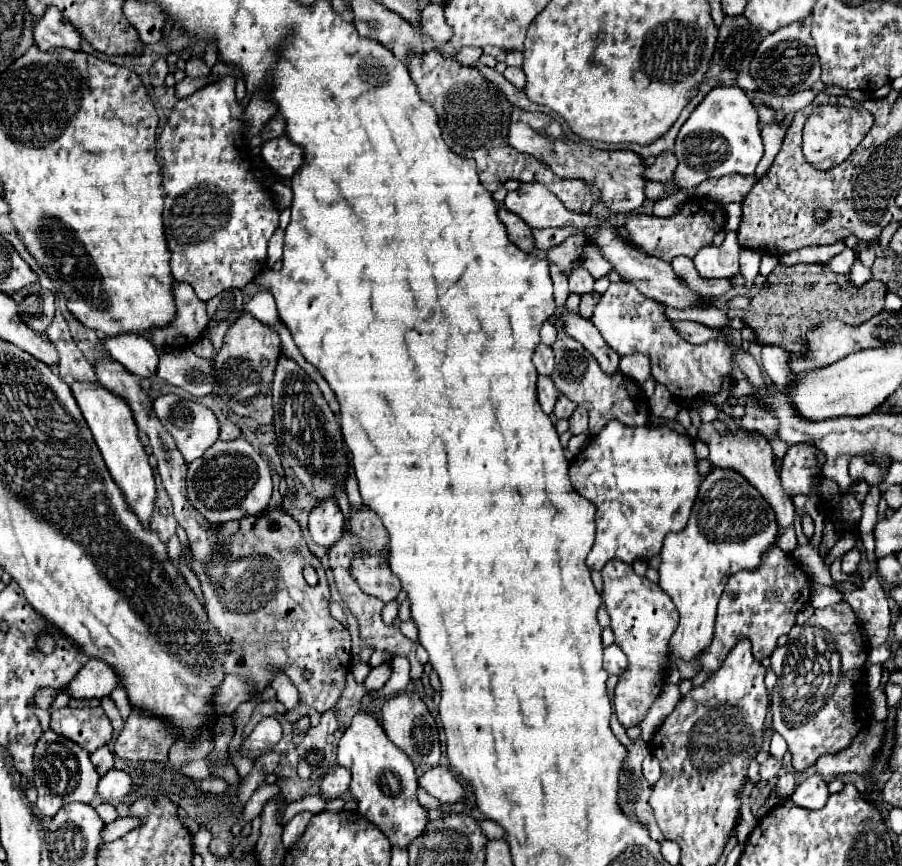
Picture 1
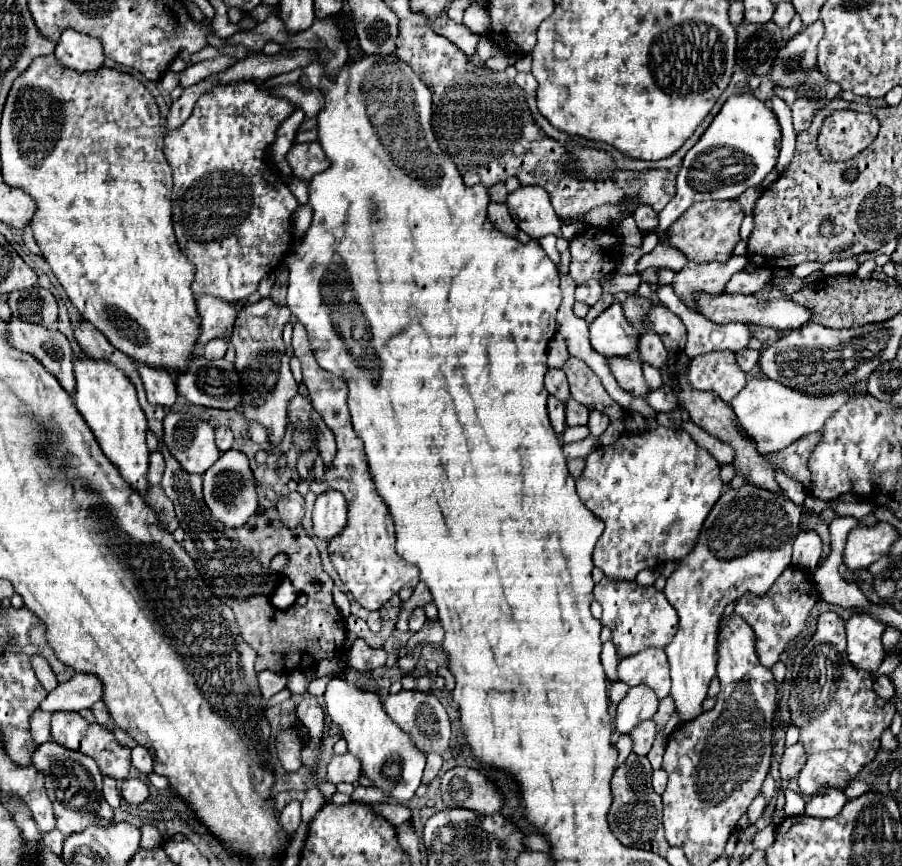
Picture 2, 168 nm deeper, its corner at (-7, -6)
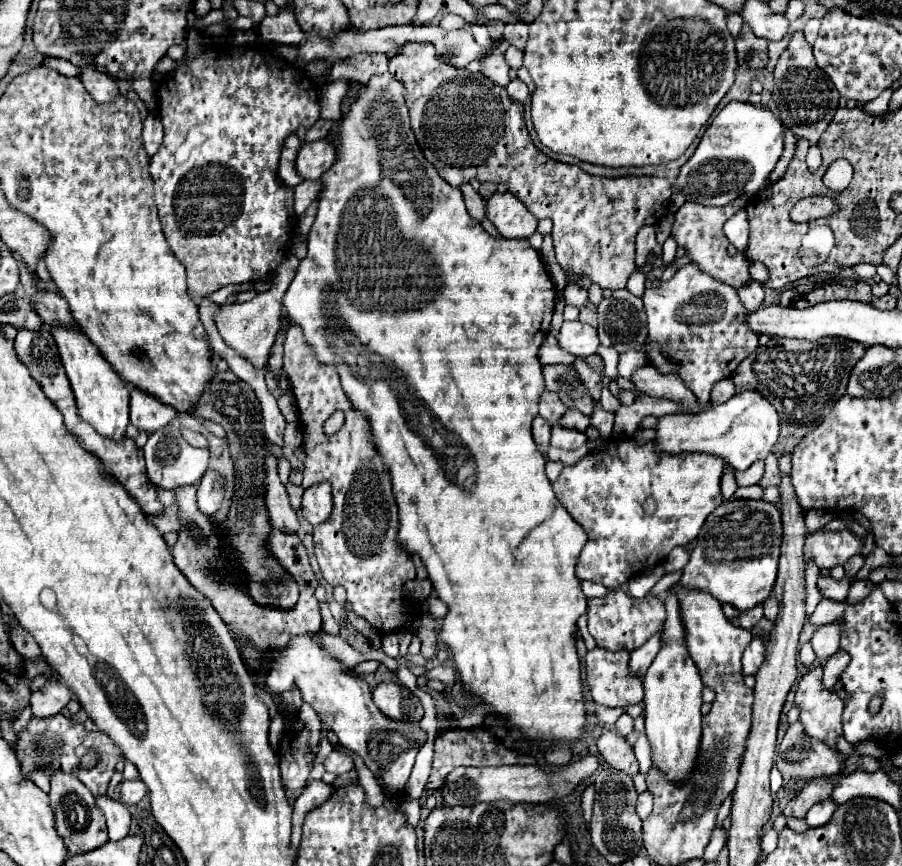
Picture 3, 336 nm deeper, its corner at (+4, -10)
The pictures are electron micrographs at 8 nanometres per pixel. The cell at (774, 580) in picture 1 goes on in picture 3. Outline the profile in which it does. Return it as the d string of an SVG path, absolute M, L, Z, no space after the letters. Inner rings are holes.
M756 636L742 654L742 672L744 672L744 676L756 676L758 668L764 662L764 652L766 652L766 646L764 646L762 638Z

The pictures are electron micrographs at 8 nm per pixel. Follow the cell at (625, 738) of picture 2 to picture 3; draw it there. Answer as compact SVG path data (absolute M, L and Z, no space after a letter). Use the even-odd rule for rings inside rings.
M588 786L582 794L582 812L584 812L584 824L588 828L590 818L592 818L592 804L594 804L594 788Z

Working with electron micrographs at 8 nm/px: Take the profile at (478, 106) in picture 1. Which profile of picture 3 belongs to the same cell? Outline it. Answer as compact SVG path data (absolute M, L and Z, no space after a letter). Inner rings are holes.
M406 44L402 48L402 54L392 58L390 60L390 74L394 74L394 78L398 82L404 84L404 98L408 100L408 112L410 112L410 124L412 124L412 132L416 136L416 142L420 144L422 148L422 154L424 158L434 166L438 168L438 174L452 186L460 186L462 182L470 182L472 178L478 178L478 182L506 182L510 186L510 192L514 196L518 196L526 208L536 216L536 218L550 218L554 222L554 230L552 230L552 238L554 238L554 248L556 248L556 260L558 264L564 268L564 272L572 270L576 276L580 272L584 272L586 278L590 278L594 284L598 284L600 288L610 288L610 290L618 290L618 288L624 288L630 274L634 272L636 264L634 264L634 244L636 244L636 232L642 228L642 226L658 226L660 218L664 216L666 212L666 206L670 202L670 182L666 178L658 178L658 176L624 176L624 178L598 178L598 176L590 176L586 174L584 170L580 170L578 166L570 166L570 164L560 164L560 162L554 162L552 158L548 158L546 154L542 154L534 142L530 140L528 136L528 130L526 130L526 124L524 124L524 106L516 100L512 100L506 92L506 88L502 86L496 86L492 84L488 78L480 76L480 72L472 74L464 68L452 68L450 64L444 64L444 62L438 62L436 54L434 54L434 48L432 44Z

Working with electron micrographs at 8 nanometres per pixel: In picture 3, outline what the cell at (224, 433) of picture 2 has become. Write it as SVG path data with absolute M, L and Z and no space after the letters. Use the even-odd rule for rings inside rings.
M182 430L182 436L184 436L184 440L186 440L188 444L192 444L192 446L196 446L196 448L208 448L206 438L204 438L202 434L198 434L198 432L192 432L192 430Z

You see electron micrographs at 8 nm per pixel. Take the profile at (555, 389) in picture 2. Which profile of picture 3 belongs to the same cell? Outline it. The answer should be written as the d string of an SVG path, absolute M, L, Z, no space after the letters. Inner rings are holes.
M544 392L542 400L540 400L540 416L544 420L548 420L552 426L558 424L558 420L564 416L568 408L564 404L560 404L560 398L552 392Z

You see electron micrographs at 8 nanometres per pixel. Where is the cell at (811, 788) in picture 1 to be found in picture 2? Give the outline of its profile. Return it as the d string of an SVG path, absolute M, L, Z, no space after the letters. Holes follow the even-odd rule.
M823 788L819 796L811 796L805 804L805 814L813 818L833 818L841 812L843 804L847 802L843 790L839 788Z

